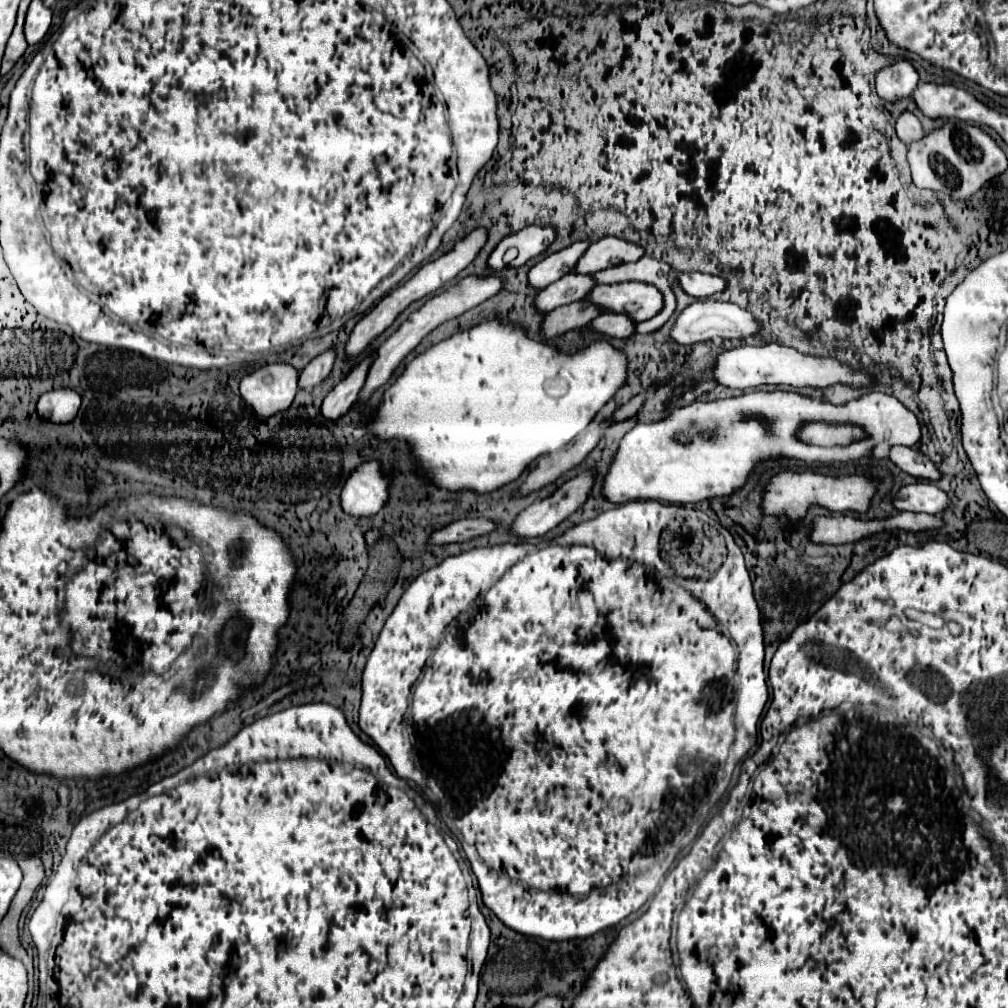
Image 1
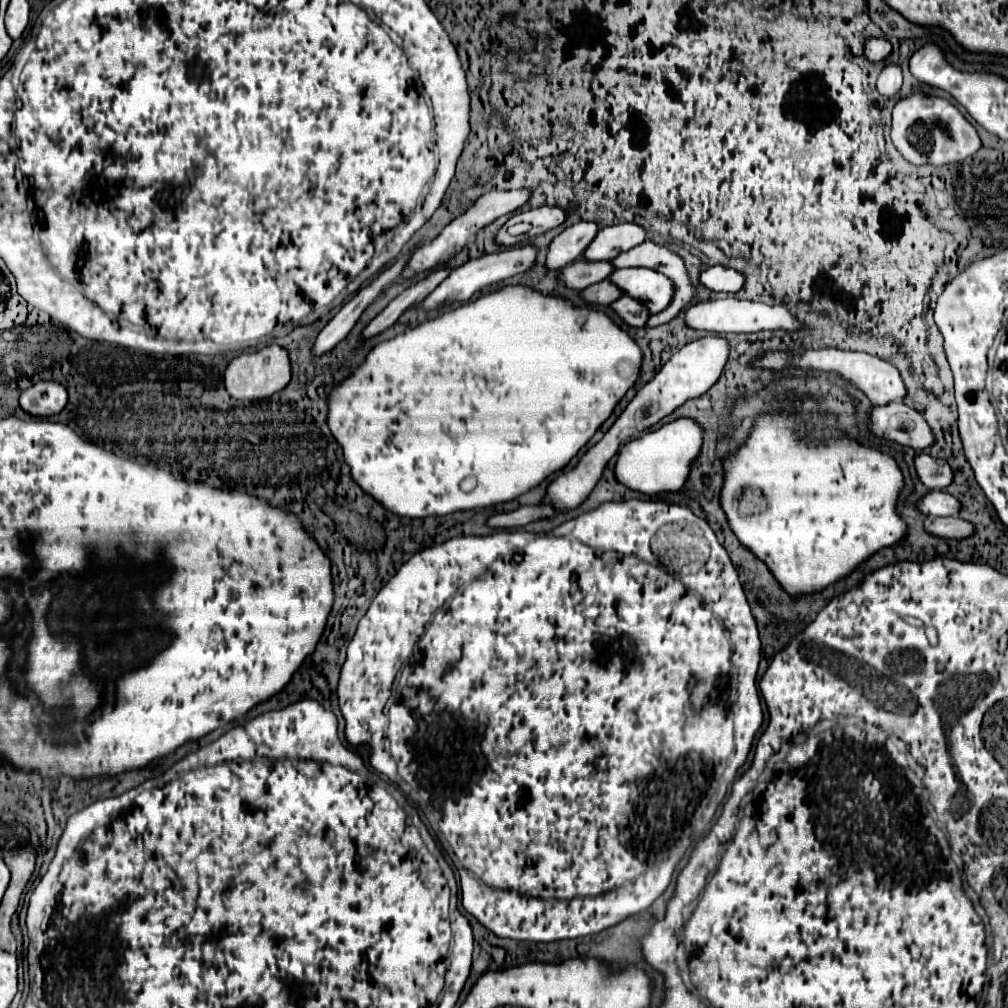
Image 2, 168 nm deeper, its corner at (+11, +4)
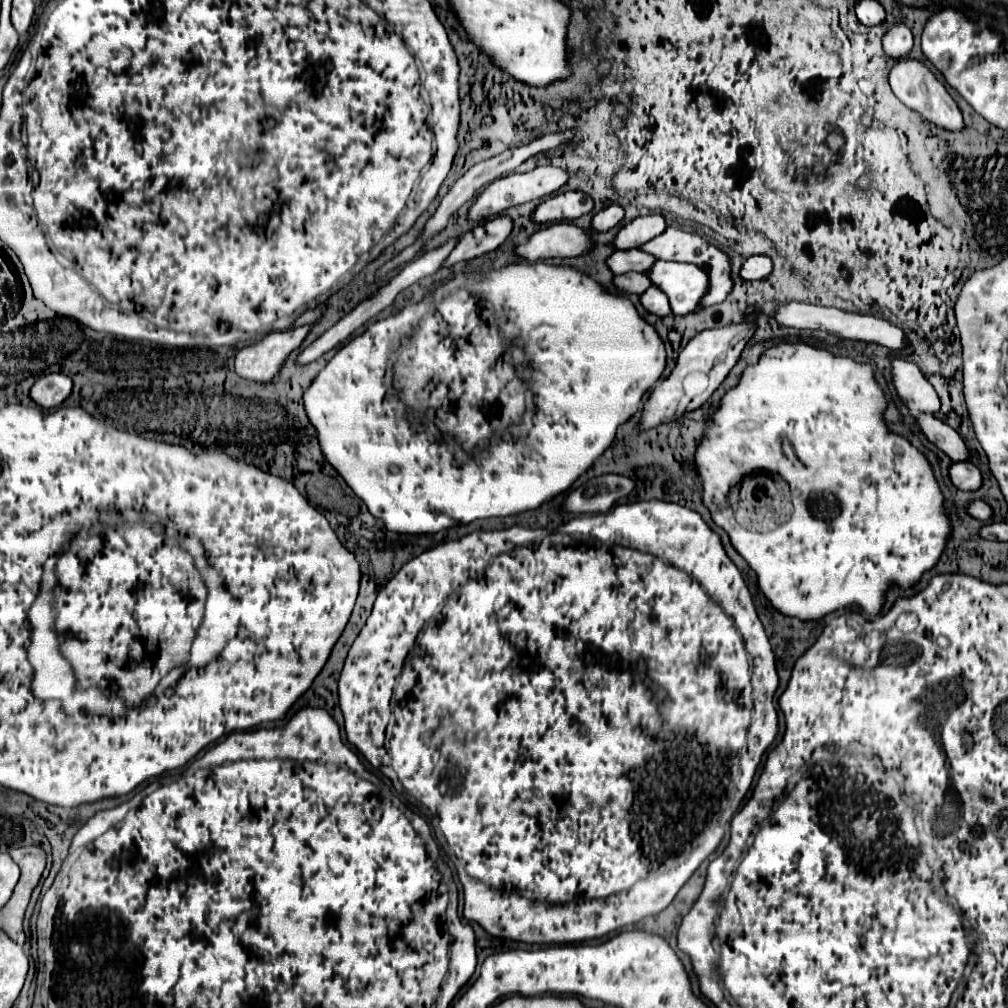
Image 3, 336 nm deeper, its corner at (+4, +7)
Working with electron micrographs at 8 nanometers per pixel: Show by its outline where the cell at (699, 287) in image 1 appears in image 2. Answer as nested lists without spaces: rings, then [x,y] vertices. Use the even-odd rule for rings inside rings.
[[[714,265],[714,267],[706,267],[700,271],[700,283],[704,287],[708,287],[710,291],[726,291],[726,293],[736,293],[740,291],[744,277],[728,267],[722,265]]]

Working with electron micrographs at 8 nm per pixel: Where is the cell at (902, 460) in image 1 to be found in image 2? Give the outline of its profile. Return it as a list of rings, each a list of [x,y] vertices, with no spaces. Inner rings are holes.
[[[918,453],[914,457],[914,467],[920,481],[928,489],[946,489],[952,483],[952,469],[944,459],[930,457],[928,453]]]

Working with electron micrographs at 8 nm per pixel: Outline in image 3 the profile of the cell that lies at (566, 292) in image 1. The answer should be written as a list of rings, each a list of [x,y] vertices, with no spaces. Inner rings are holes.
[[[615,250],[613,256],[607,260],[613,274],[625,274],[625,272],[647,272],[657,262],[655,256],[649,256],[649,252],[637,250]]]

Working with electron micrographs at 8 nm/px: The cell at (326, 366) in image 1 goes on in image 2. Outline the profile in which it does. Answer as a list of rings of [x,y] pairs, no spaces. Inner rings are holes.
[[[400,257],[392,267],[388,267],[384,273],[380,273],[370,285],[362,287],[330,321],[328,325],[318,333],[314,345],[312,345],[312,355],[314,357],[322,357],[326,353],[330,353],[354,327],[354,323],[358,321],[358,317],[364,313],[364,309],[382,293],[384,287],[388,287],[394,279],[398,279],[398,275],[402,273],[404,265],[406,265],[408,257]]]

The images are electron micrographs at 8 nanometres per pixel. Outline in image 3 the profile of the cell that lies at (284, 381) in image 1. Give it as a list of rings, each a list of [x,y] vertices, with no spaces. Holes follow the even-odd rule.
[[[313,324],[301,328],[289,328],[283,332],[269,332],[261,342],[241,348],[235,356],[237,374],[253,382],[271,380],[279,372],[283,360],[295,348],[301,346],[311,328]]]

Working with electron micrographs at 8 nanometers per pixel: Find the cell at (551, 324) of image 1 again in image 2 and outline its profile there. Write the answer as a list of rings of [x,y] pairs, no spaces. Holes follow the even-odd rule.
[[[604,279],[604,281],[600,281],[600,283],[594,283],[594,285],[586,287],[586,289],[580,293],[582,301],[588,303],[588,305],[610,305],[610,303],[614,303],[620,295],[622,295],[622,291],[620,291],[614,283],[610,283],[608,279]]]

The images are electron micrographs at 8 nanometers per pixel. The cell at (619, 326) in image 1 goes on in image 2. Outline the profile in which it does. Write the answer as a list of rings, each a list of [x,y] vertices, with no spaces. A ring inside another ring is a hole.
[[[622,295],[618,301],[614,301],[612,305],[612,311],[626,323],[626,325],[630,325],[630,327],[644,327],[644,323],[646,323],[646,319],[648,319],[648,309],[640,303],[640,301],[636,301],[636,299],[632,299],[632,297],[626,297],[626,295]]]

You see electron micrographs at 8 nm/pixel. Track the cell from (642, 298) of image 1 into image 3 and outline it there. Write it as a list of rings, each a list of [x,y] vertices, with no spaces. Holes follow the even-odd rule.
[[[659,260],[647,274],[669,296],[673,314],[695,312],[709,290],[709,274],[701,266]]]

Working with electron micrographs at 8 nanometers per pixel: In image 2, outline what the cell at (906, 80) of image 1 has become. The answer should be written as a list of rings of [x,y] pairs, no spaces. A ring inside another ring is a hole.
[[[882,37],[880,39],[868,39],[864,53],[866,53],[866,59],[870,63],[884,63],[892,53],[892,45],[888,43],[888,39],[882,39]]]

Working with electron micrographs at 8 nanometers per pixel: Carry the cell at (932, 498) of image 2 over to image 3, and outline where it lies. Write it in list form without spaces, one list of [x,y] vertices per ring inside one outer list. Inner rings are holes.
[[[975,500],[975,502],[971,502],[967,510],[969,510],[969,514],[971,514],[973,518],[977,518],[977,520],[989,520],[989,518],[993,518],[993,510],[991,510],[991,506],[985,504],[983,500]]]

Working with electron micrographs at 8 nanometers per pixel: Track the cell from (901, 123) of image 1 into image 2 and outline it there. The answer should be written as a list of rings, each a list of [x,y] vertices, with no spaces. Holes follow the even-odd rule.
[[[884,63],[884,69],[878,75],[878,93],[882,99],[892,99],[898,101],[900,99],[900,85],[902,85],[902,69],[898,63]]]

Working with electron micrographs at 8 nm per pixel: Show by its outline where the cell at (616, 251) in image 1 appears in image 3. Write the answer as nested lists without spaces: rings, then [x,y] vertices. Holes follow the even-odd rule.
[[[649,214],[649,216],[639,216],[627,226],[623,226],[615,238],[615,246],[619,250],[629,250],[629,248],[639,248],[641,244],[653,240],[667,228],[663,214]]]

